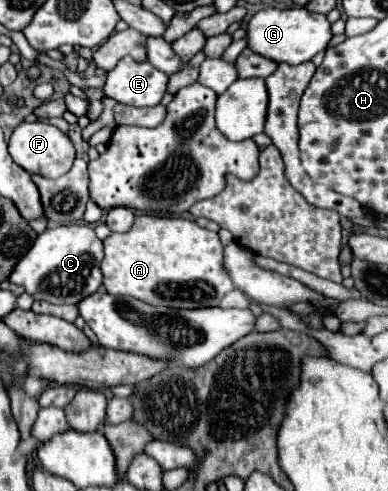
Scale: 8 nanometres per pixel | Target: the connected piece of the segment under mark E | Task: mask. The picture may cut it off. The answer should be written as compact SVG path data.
M125 57L107 73L103 93L123 105L151 107L159 105L165 95L167 79L169 77L149 61L137 63L131 57Z

